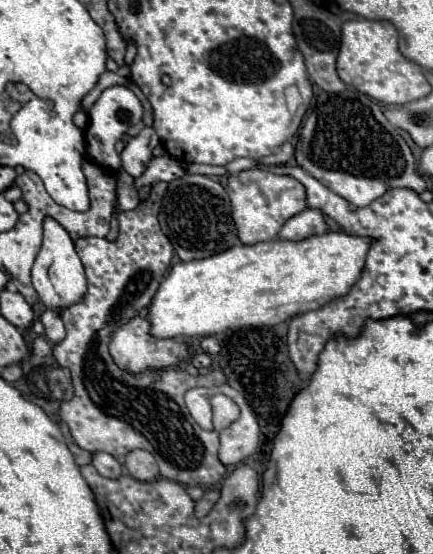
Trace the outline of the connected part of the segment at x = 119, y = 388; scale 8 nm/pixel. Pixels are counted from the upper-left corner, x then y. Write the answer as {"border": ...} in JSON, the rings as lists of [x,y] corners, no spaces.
{"border":[[[156,182],[150,190],[150,196],[142,200],[134,210],[118,210],[118,238],[106,240],[106,238],[96,238],[96,236],[84,236],[76,238],[76,252],[84,264],[86,270],[86,280],[88,280],[88,290],[84,298],[72,306],[68,306],[62,312],[64,326],[68,328],[66,338],[54,346],[54,356],[60,366],[68,368],[72,374],[72,384],[74,384],[74,398],[70,402],[64,402],[60,406],[60,418],[68,424],[70,434],[74,442],[88,450],[88,452],[108,452],[116,458],[126,456],[130,450],[146,450],[150,452],[158,466],[160,474],[168,480],[174,480],[178,484],[190,484],[190,486],[212,486],[222,480],[226,474],[226,466],[218,458],[218,446],[220,446],[220,436],[216,430],[202,430],[196,420],[190,416],[186,404],[184,404],[184,394],[192,386],[212,386],[212,382],[226,382],[226,376],[222,370],[212,370],[212,374],[206,376],[190,376],[184,370],[158,370],[156,374],[148,374],[148,378],[128,374],[126,370],[120,370],[110,352],[108,352],[108,340],[112,340],[112,334],[126,324],[130,318],[138,314],[134,306],[140,306],[142,310],[152,302],[152,296],[156,294],[160,280],[164,278],[168,266],[172,264],[174,248],[170,240],[164,236],[158,224],[158,212],[162,204],[162,196],[166,190],[166,182]]]}

